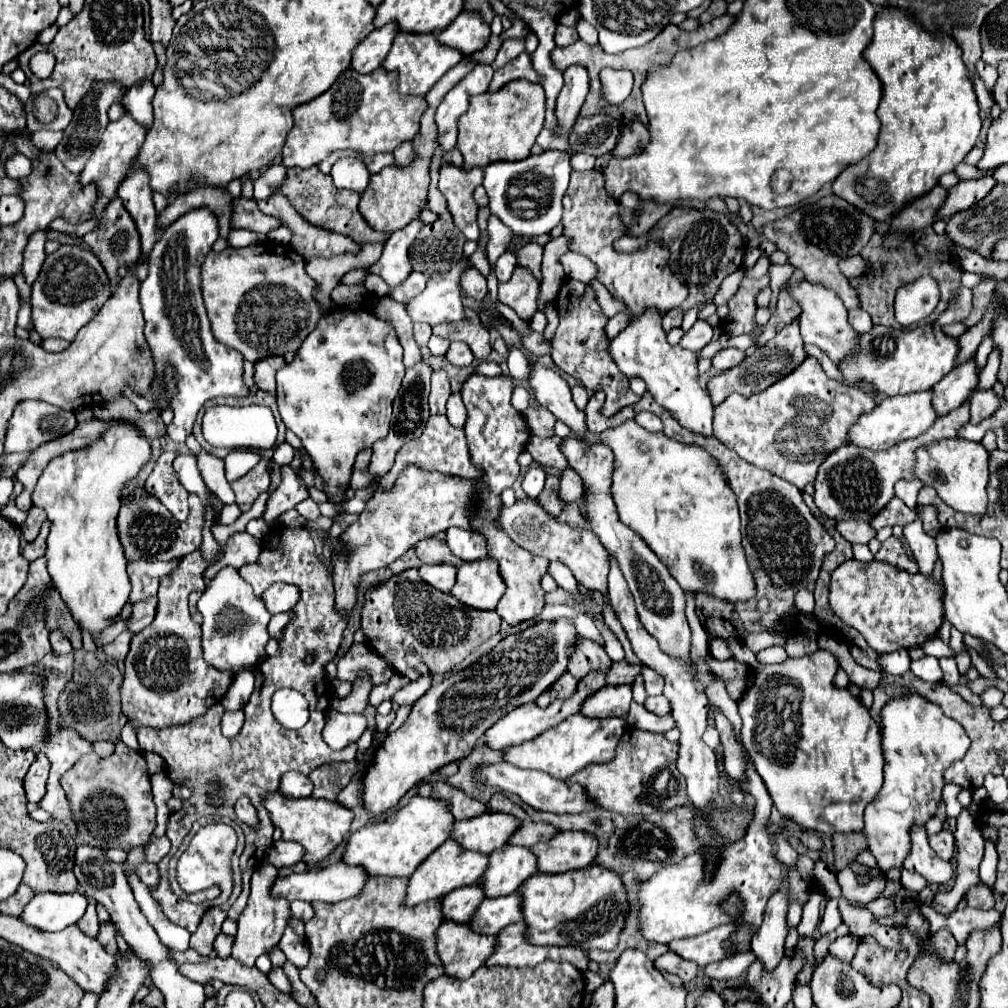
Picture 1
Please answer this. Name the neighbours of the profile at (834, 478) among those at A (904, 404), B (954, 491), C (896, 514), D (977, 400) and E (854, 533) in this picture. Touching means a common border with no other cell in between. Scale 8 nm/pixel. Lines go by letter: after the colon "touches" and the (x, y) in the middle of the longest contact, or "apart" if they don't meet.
A: touches (894, 443)
B: touches (925, 444)
C: touches (882, 509)
D: touches (970, 410)
E: touches (854, 519)

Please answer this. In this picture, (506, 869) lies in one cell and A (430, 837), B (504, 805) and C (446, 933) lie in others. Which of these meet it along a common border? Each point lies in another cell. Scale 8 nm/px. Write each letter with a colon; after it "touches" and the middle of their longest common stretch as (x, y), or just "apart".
A: apart
B: apart
C: apart

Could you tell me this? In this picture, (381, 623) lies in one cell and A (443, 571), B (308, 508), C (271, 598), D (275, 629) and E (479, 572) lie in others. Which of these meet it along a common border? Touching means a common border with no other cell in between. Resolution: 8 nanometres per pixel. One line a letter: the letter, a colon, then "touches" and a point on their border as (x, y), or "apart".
A: touches (429, 584)
B: apart
C: apart
D: apart
E: touches (469, 606)

